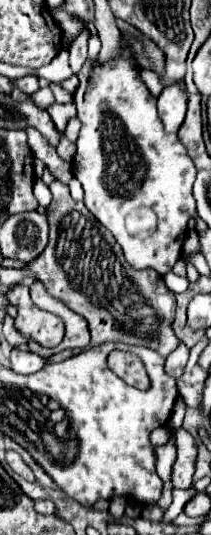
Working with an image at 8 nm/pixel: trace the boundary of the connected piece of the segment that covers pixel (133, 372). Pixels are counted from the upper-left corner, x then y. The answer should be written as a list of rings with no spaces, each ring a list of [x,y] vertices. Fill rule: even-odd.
[[[113,350],[109,354],[109,368],[133,388],[139,388],[139,390],[147,390],[149,388],[147,372],[145,372],[141,360],[135,354]]]

